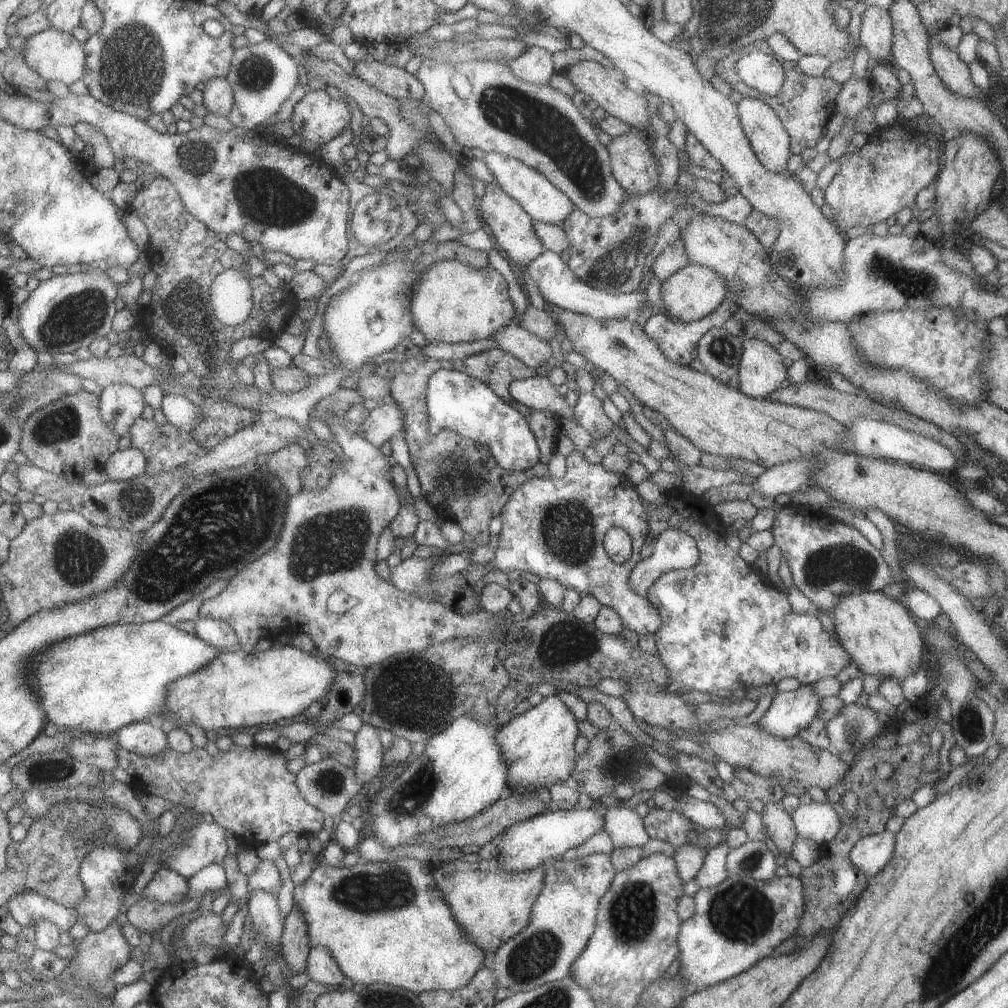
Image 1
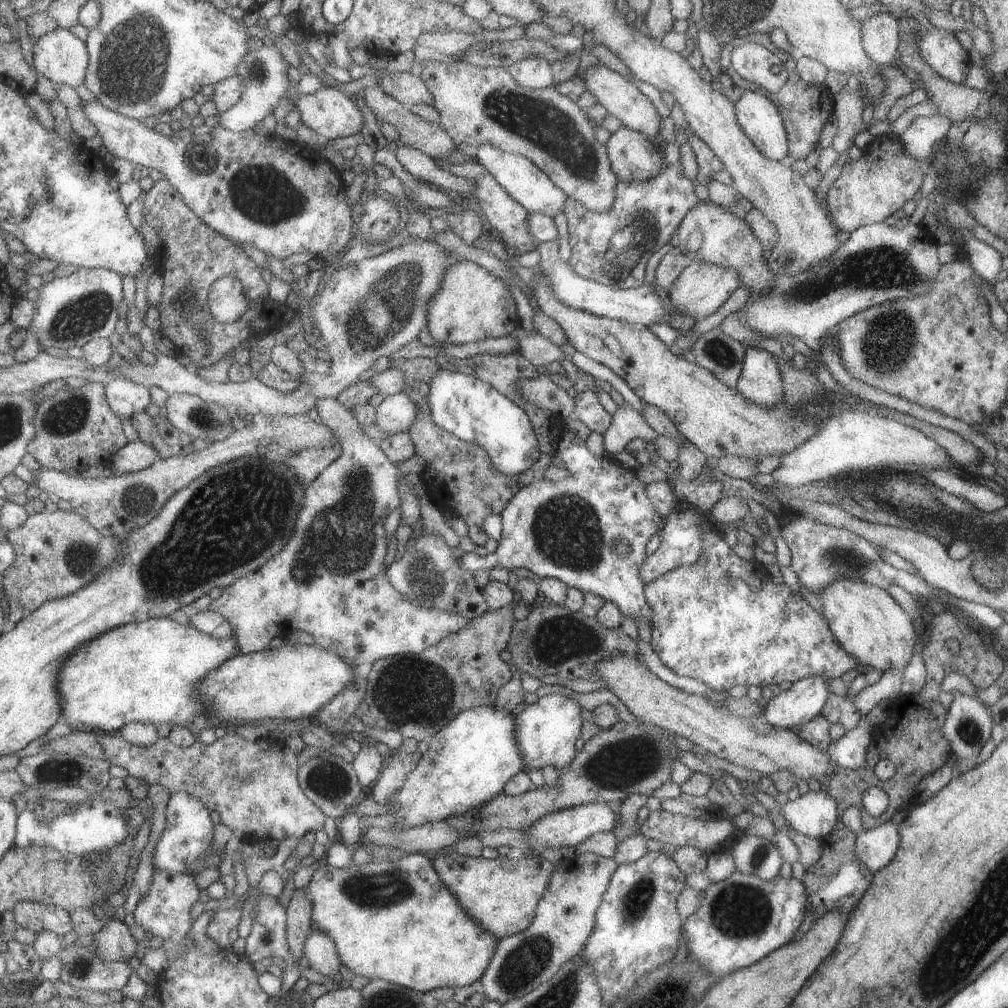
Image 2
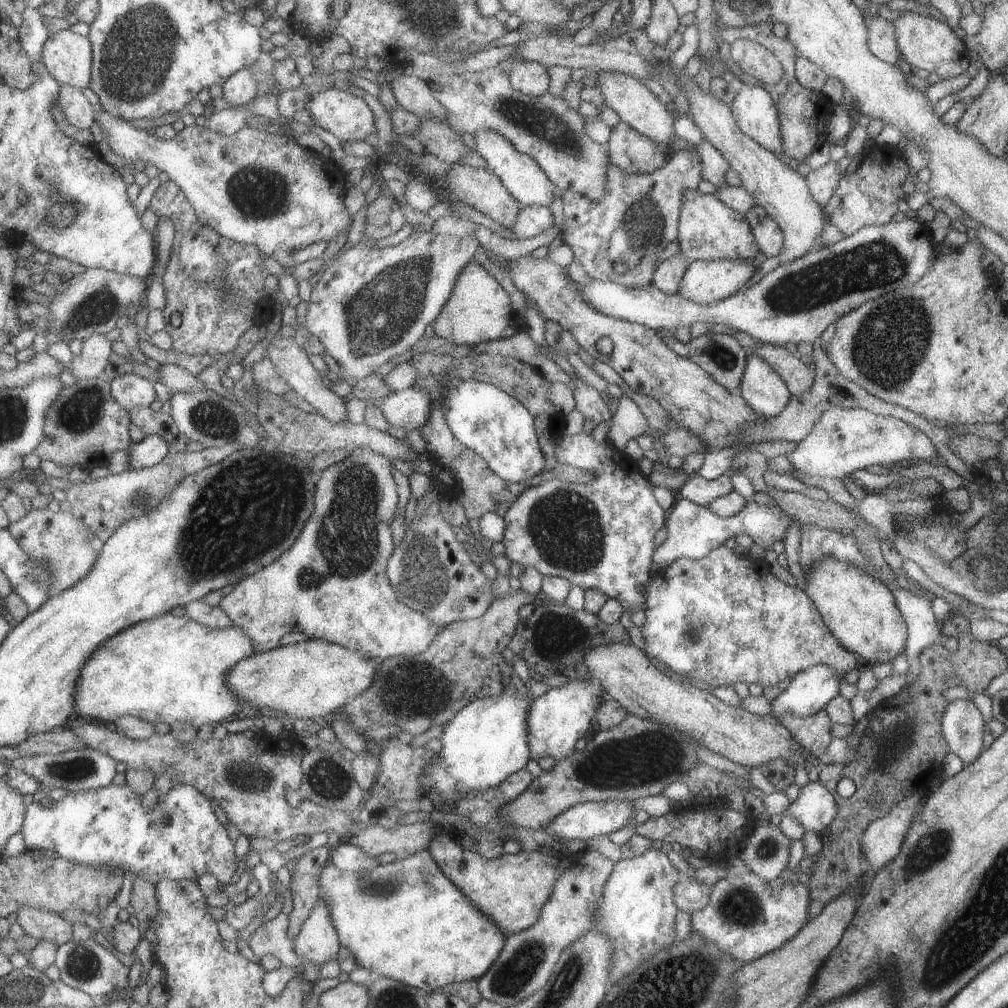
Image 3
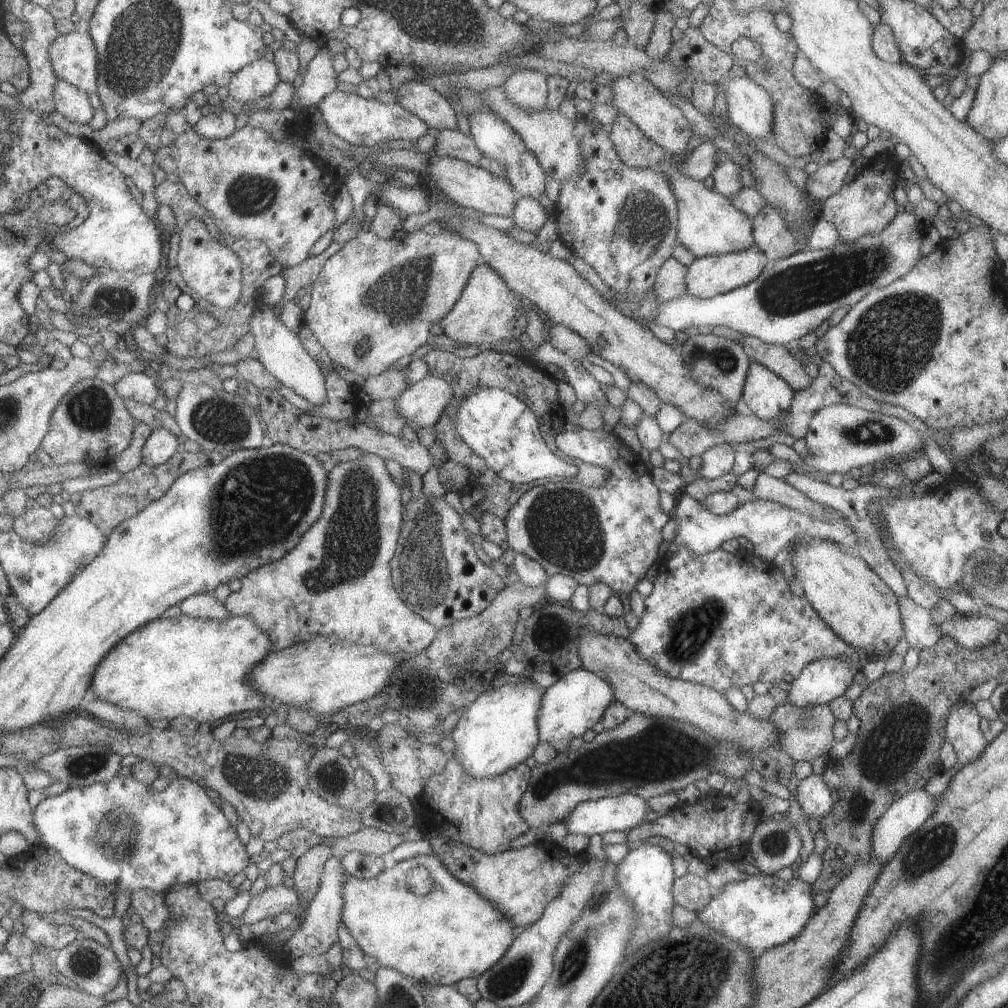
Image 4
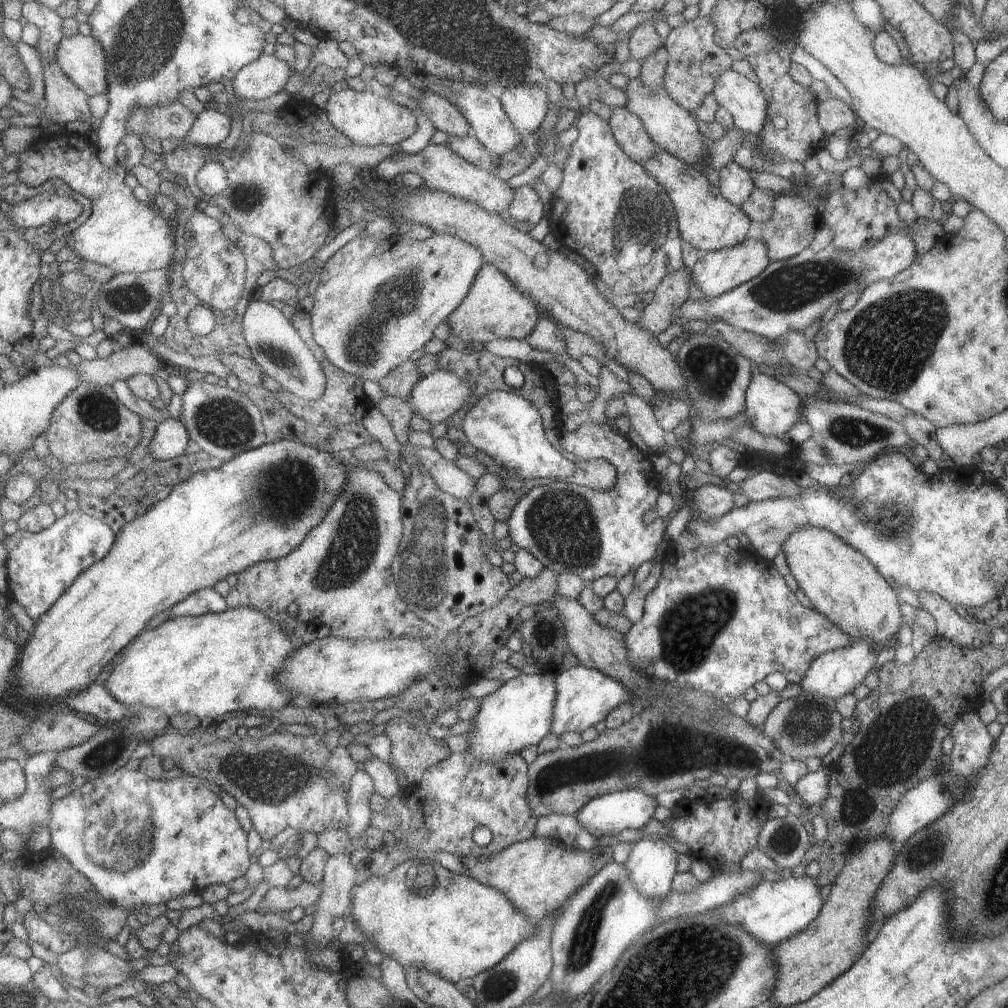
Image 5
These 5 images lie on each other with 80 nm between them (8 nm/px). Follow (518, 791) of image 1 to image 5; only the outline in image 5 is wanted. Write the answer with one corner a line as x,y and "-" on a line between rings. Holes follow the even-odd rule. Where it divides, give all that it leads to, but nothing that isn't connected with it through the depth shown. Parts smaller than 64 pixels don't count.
582,665
569,668
556,674
555,677
555,700
553,700
553,710
551,710
549,732
559,737
564,732
582,733
604,720
607,714
621,702
633,705
633,694
629,688
623,688
623,684
601,674
599,670

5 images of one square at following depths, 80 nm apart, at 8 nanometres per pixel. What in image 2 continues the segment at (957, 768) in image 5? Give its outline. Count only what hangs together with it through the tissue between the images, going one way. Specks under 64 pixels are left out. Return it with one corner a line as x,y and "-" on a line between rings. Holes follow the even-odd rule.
951,691
952,700
941,728
956,758
975,758
991,736
989,709
969,695

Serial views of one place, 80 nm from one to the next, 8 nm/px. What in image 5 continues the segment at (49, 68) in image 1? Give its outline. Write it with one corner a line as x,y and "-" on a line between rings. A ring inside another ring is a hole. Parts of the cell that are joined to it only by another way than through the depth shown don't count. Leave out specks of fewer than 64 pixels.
83,34
64,38
56,54
65,74
89,97
109,92
107,52
97,38

